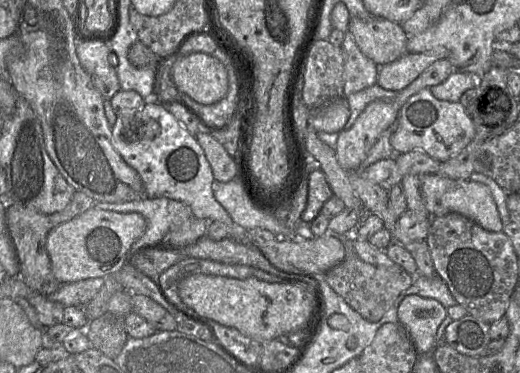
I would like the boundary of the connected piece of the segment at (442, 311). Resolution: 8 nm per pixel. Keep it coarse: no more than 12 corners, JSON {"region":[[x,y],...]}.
{"region":[[409,295],[397,314],[418,355],[435,349],[447,308]]}

